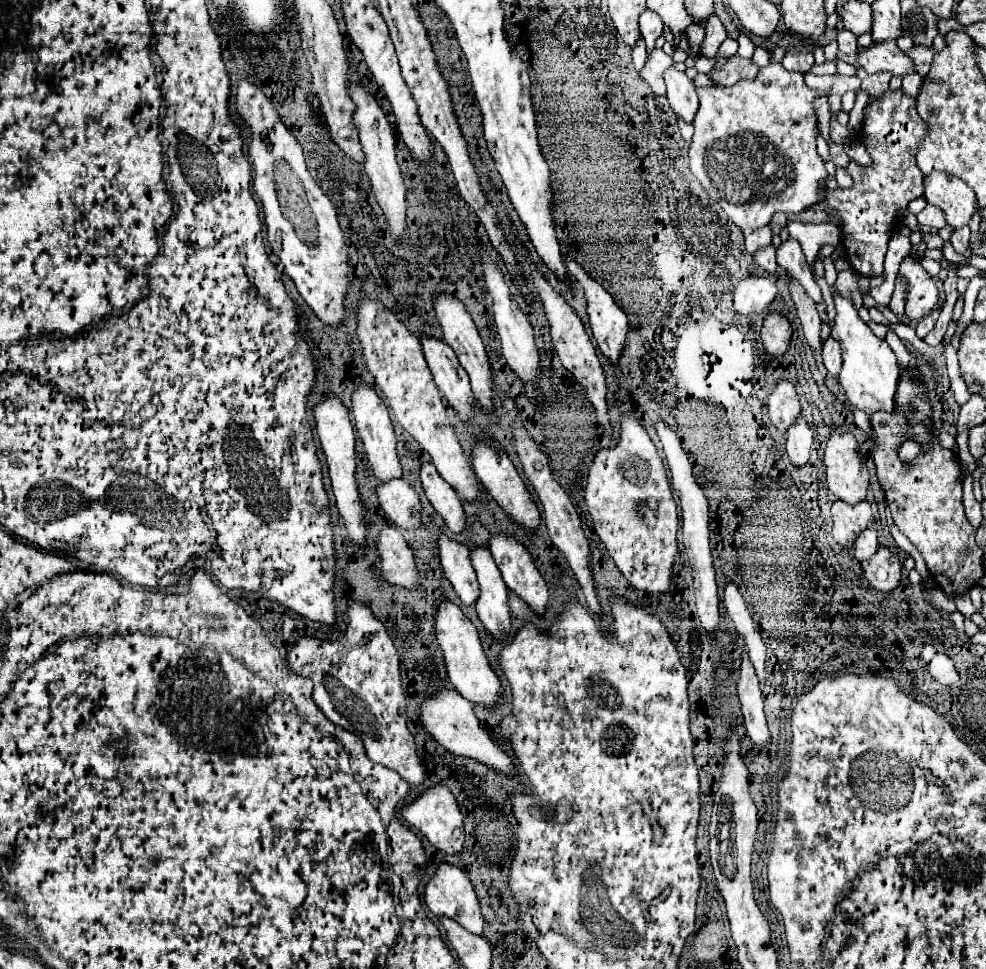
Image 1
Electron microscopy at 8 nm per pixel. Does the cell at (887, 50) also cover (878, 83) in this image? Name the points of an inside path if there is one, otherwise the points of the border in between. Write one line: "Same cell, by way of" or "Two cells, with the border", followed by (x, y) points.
Two cells, with the border (855, 68), (857, 66), (860, 66), (863, 70), (866, 70), (869, 74), (872, 75), (876, 74), (877, 72), (888, 72), (894, 75)

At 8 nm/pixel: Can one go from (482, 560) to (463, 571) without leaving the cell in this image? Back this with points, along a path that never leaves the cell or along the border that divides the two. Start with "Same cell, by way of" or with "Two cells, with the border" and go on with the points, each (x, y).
Two cells, with the border (470, 549), (471, 562), (473, 568), (475, 569), (478, 585), (480, 588), (479, 599), (477, 600), (477, 602), (475, 602), (473, 608)

